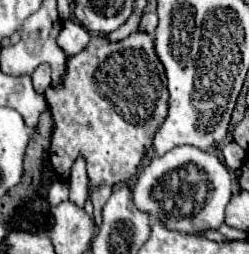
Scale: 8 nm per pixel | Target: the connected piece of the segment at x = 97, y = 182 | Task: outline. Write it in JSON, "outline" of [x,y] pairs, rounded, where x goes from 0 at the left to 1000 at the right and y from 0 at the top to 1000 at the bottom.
{"outline":[[[578,118],[530,126],[514,150],[482,165],[434,165],[426,142],[378,142],[321,213],[273,228],[265,299],[241,346],[193,346],[177,362],[193,425],[217,472],[209,575],[201,575],[201,638],[233,693],[273,709],[273,669],[305,614],[337,606],[353,646],[353,701],[369,732],[402,732],[369,764],[378,803],[378,874],[402,890],[410,874],[410,811],[442,780],[442,756],[466,724],[514,717],[570,669],[570,630],[610,575],[610,543],[627,512],[651,496],[675,449],[675,346],[667,346],[667,283],[651,244],[618,197],[618,134]]]}

